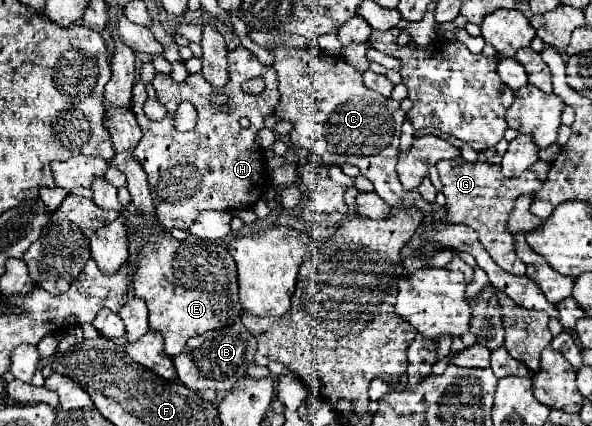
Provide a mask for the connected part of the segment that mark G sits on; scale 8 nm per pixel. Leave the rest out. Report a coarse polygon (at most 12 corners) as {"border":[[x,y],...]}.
{"border":[[437,162],[453,224],[473,228],[507,272],[525,276],[507,216],[519,194],[541,188],[533,172]]}

